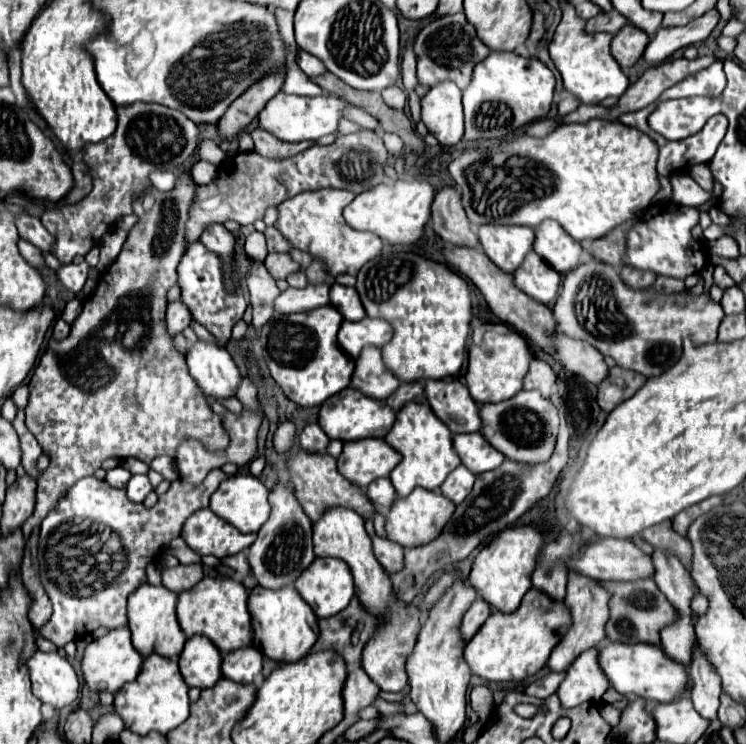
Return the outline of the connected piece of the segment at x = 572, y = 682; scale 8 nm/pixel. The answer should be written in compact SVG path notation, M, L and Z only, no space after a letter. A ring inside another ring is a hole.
M598 648L586 650L566 670L566 678L558 688L562 708L574 708L582 702L600 702L608 690L608 680L598 666Z

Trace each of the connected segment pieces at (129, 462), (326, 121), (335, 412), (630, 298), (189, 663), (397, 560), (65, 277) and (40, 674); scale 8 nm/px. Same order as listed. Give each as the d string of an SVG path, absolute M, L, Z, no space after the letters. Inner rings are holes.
M126 458L126 460L122 462L122 466L126 466L132 474L148 474L148 470L150 470L148 464L144 464L144 462L136 460L136 458Z
M278 92L258 114L258 126L272 132L280 140L286 142L302 142L302 140L318 140L328 134L336 134L340 120L344 118L346 102L338 96L322 94L322 96L290 96L284 92Z
M346 388L346 390L330 396L322 404L318 424L330 438L338 438L338 440L346 442L346 440L362 440L362 438L384 438L394 424L394 416L396 414L390 410L390 406L384 400L368 398L354 388Z
M594 260L580 264L564 276L562 292L552 312L558 328L570 338L592 344L602 354L612 356L620 368L634 370L646 378L674 366L682 356L686 338L696 346L716 342L716 332L724 318L722 306L706 294L692 298L686 292L676 296L656 296L652 290L634 292L622 284L614 266Z
M188 638L180 654L180 672L188 686L210 688L222 678L222 654L208 638Z
M372 536L372 544L374 544L374 554L386 572L392 574L398 570L398 566L402 566L402 546L380 536Z
M82 262L82 264L66 264L66 266L60 266L60 268L56 270L58 282L60 282L66 290L78 294L78 292L84 288L88 268L90 268L90 266L88 266L86 262Z
M36 650L26 666L30 670L32 692L52 708L62 710L78 696L78 678L70 662L58 652Z

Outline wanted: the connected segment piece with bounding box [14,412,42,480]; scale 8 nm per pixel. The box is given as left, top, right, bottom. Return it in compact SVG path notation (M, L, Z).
M18 412L16 420L14 420L14 428L20 436L22 442L22 466L26 470L28 476L32 476L34 480L38 480L38 476L42 474L42 470L36 468L36 460L38 460L38 440L34 438L34 434L30 434L30 430L26 430L24 424L24 412Z

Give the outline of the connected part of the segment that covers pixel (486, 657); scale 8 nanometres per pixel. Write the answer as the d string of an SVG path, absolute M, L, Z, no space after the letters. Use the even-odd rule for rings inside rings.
M530 588L518 610L510 614L492 612L482 628L464 648L464 658L474 676L490 682L520 682L534 676L548 660L552 648L562 640L570 626L564 602L552 602L546 594ZM540 598L540 606L536 604Z

